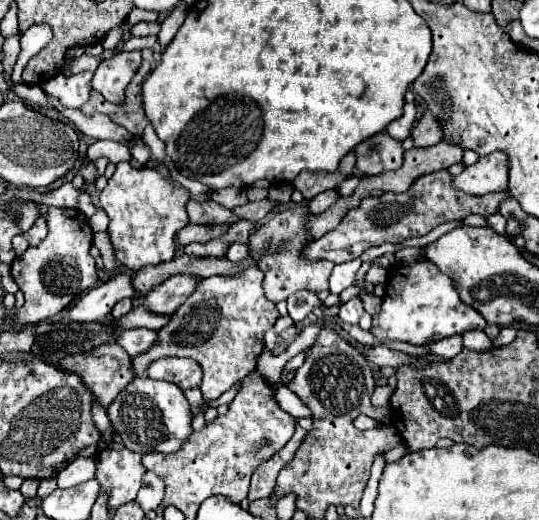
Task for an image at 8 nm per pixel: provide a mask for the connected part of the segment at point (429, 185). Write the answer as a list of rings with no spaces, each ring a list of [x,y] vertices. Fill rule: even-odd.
[[[440,170],[418,178],[418,182],[414,182],[410,190],[404,194],[382,194],[382,198],[362,200],[362,206],[358,210],[350,210],[350,214],[346,214],[338,230],[332,230],[330,234],[324,234],[320,240],[314,240],[310,246],[304,248],[302,256],[312,262],[330,260],[334,264],[342,264],[358,258],[370,246],[380,246],[384,242],[398,244],[412,236],[424,236],[432,228],[450,220],[460,220],[468,214],[490,216],[496,212],[498,202],[504,198],[508,198],[508,194],[488,194],[486,198],[468,198],[468,194],[460,194],[458,190],[454,190],[450,186],[450,174],[446,170]]]

